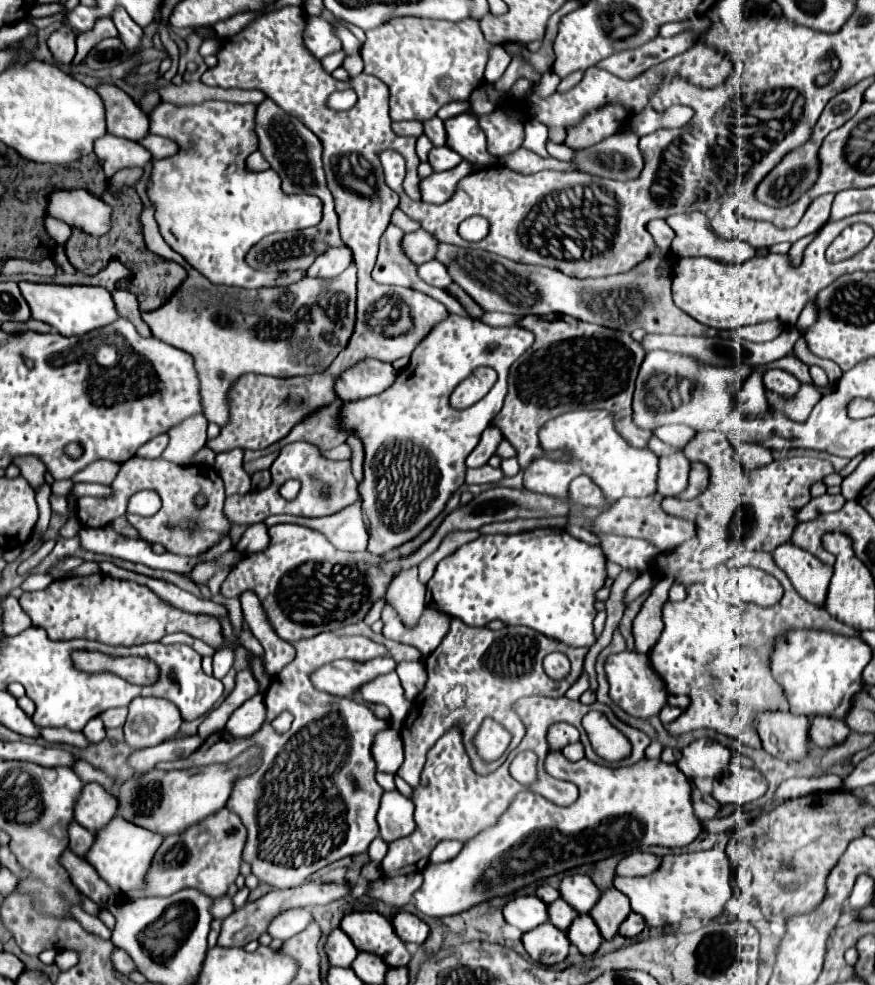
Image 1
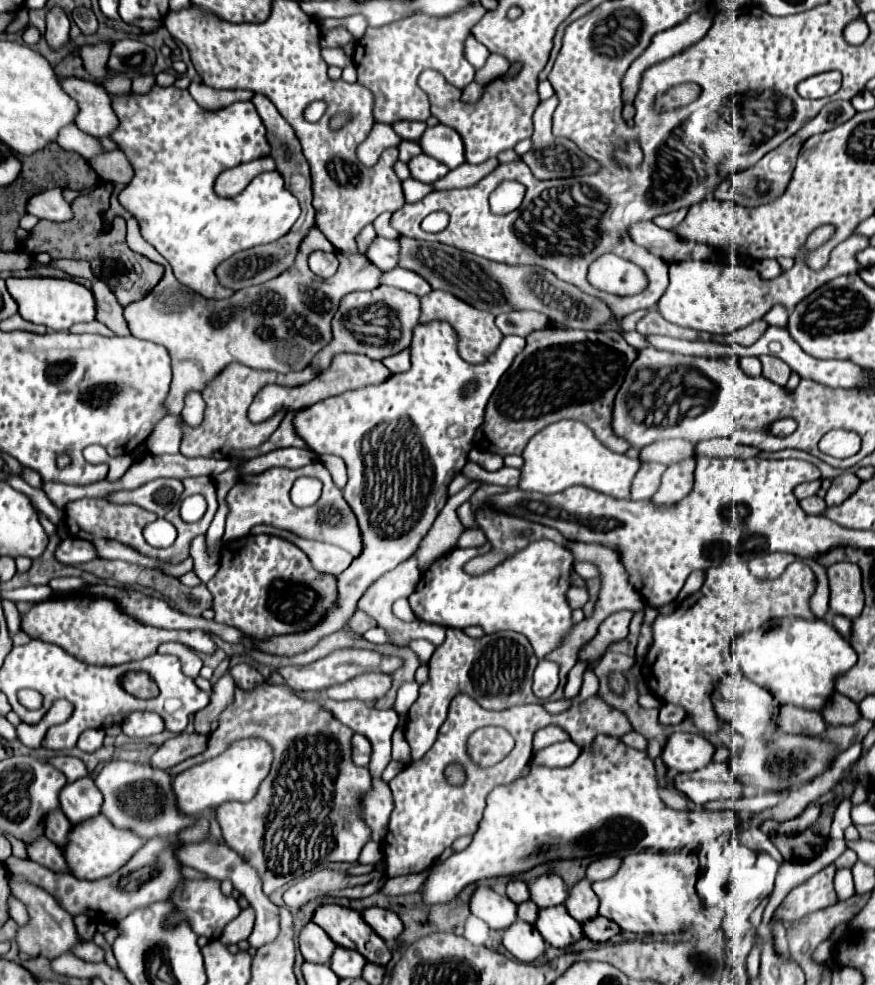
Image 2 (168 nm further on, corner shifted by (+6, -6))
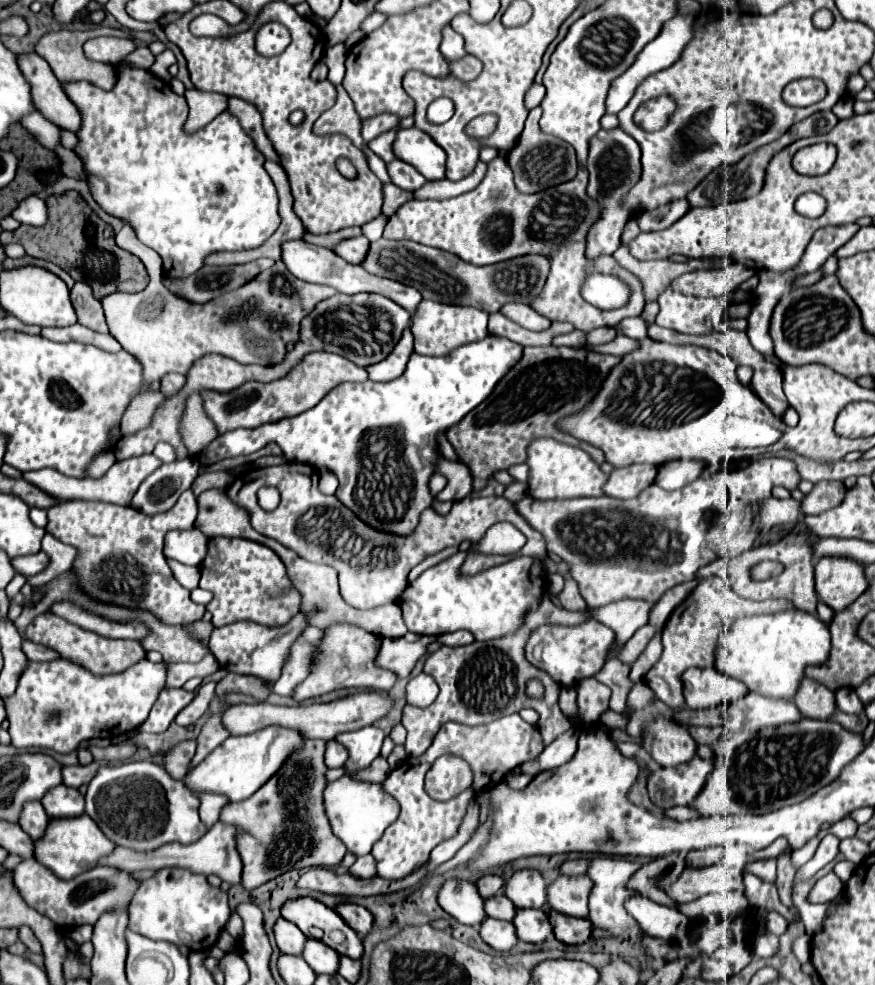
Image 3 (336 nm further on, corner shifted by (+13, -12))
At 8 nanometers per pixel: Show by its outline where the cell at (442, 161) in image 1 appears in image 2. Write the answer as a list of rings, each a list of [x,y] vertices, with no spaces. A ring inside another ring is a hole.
[[[419,154],[419,156],[411,158],[411,162],[407,166],[411,170],[411,178],[415,178],[419,182],[425,182],[425,184],[433,184],[435,180],[443,178],[449,172],[449,168],[445,164],[437,162],[431,156],[425,156],[425,154]]]

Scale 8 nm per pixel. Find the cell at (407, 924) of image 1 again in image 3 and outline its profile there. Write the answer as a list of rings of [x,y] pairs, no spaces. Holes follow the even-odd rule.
[[[340,904],[336,908],[336,912],[344,918],[344,922],[360,936],[364,938],[366,934],[370,934],[372,930],[372,924],[374,924],[374,918],[370,916],[370,912],[362,906],[356,906],[356,904]]]

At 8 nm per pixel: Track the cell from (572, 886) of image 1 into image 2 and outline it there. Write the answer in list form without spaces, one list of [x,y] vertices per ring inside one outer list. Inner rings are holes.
[[[543,874],[527,884],[531,890],[531,900],[539,908],[549,908],[563,904],[567,898],[567,886],[557,874]]]

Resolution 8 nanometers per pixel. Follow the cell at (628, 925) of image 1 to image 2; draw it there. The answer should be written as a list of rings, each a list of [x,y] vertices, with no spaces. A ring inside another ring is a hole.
[[[603,916],[599,918],[591,918],[591,922],[583,922],[583,936],[593,940],[593,942],[609,942],[609,940],[617,940],[619,936],[619,926]]]

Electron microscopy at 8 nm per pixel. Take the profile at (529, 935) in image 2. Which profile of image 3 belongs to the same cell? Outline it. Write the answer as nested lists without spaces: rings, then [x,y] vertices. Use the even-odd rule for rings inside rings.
[[[496,918],[484,920],[480,936],[486,944],[490,944],[498,952],[510,952],[518,944],[514,924],[508,924],[508,922],[496,920]]]

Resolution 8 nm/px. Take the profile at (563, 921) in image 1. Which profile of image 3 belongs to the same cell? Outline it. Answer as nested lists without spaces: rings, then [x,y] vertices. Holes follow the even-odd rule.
[[[496,896],[496,900],[486,900],[486,912],[490,918],[512,922],[516,916],[516,906],[506,896]]]

